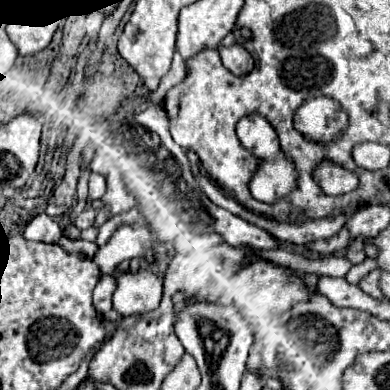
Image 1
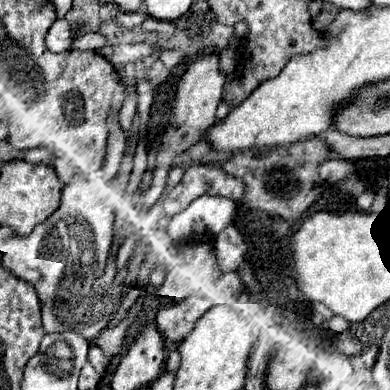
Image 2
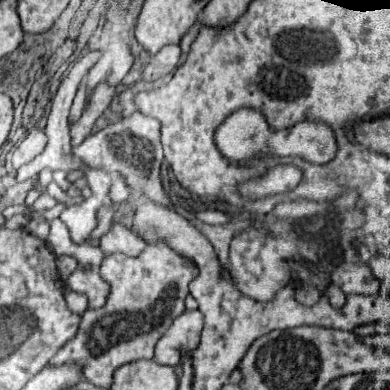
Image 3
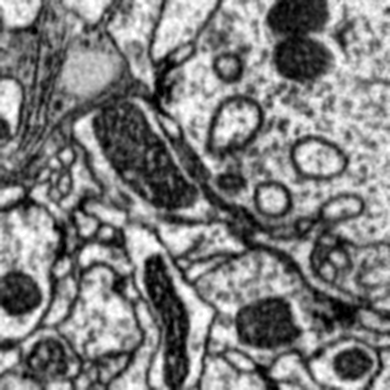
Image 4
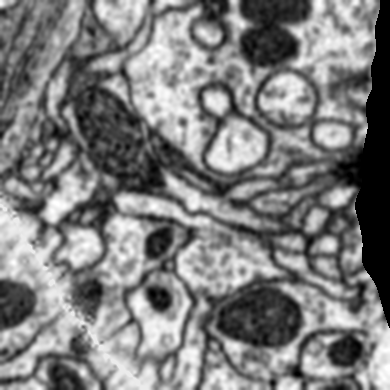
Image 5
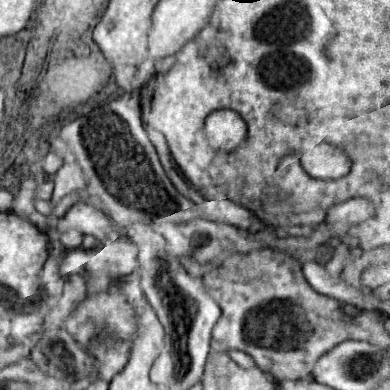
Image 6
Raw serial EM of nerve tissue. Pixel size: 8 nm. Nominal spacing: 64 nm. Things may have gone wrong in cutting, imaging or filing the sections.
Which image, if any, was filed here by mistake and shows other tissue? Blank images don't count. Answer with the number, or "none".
2

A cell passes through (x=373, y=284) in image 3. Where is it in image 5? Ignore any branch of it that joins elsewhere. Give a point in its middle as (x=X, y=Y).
(x=328, y=244)

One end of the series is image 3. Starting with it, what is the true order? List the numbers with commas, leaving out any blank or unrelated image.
3, 5, 1, 6, 4

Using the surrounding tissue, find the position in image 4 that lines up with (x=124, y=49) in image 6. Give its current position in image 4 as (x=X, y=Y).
(x=138, y=39)

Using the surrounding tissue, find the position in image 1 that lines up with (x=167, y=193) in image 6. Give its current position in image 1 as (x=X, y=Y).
(x=200, y=202)

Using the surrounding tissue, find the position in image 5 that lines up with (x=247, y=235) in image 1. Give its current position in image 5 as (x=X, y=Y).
(x=205, y=206)

